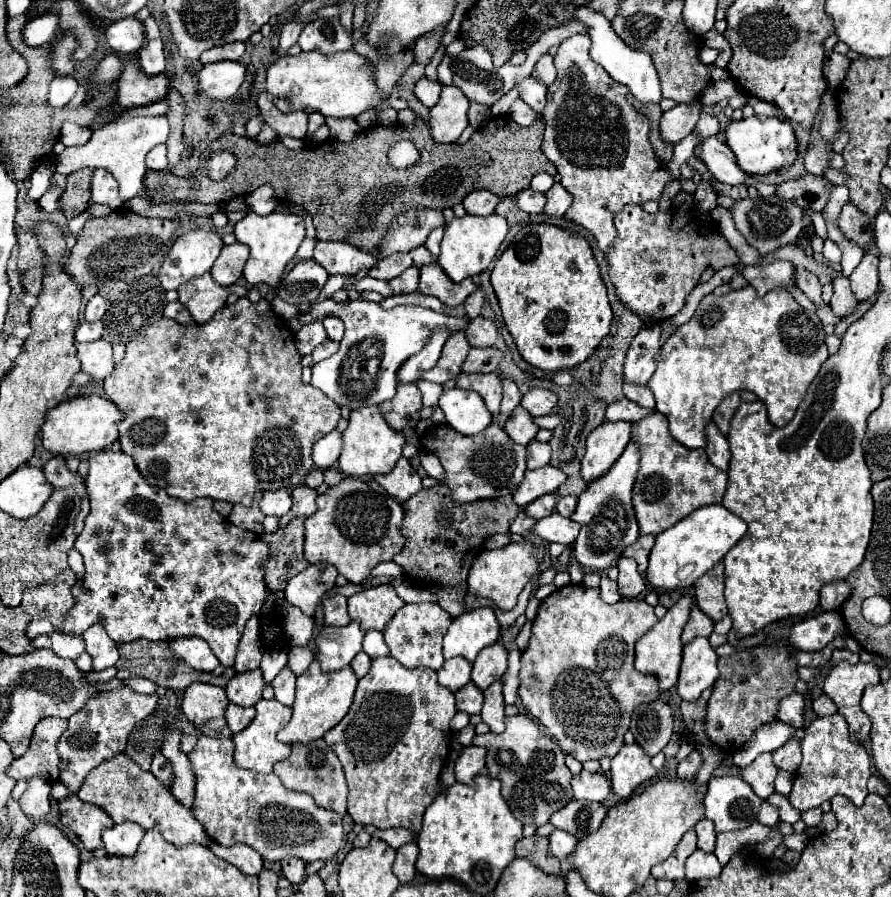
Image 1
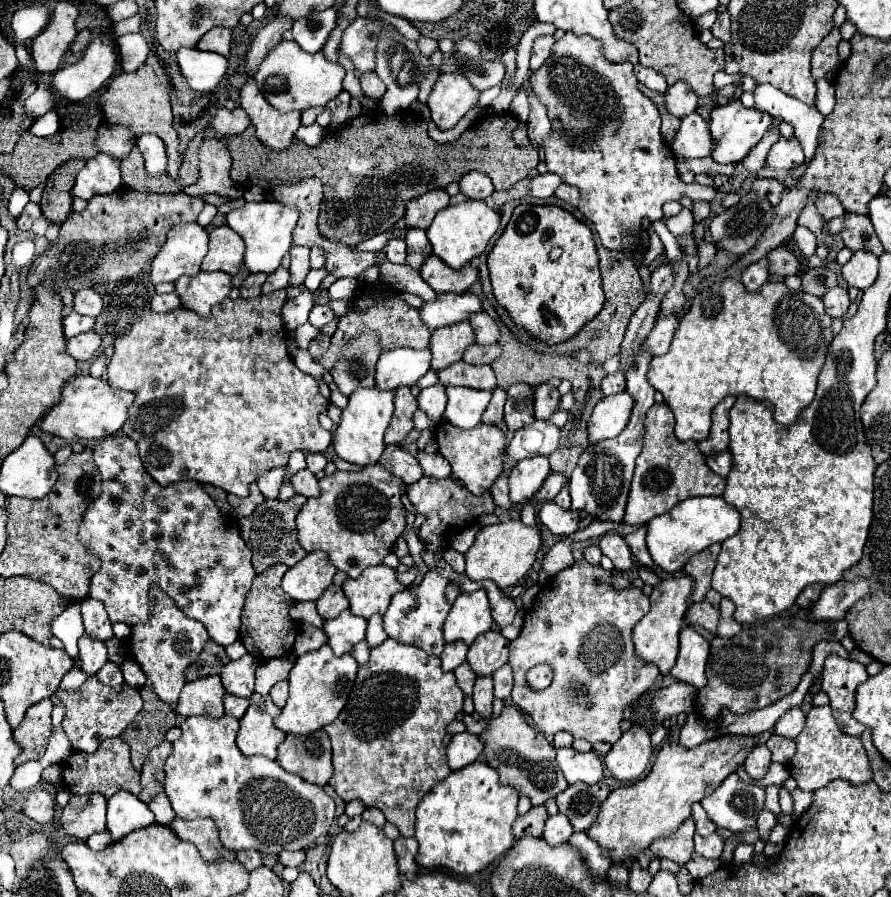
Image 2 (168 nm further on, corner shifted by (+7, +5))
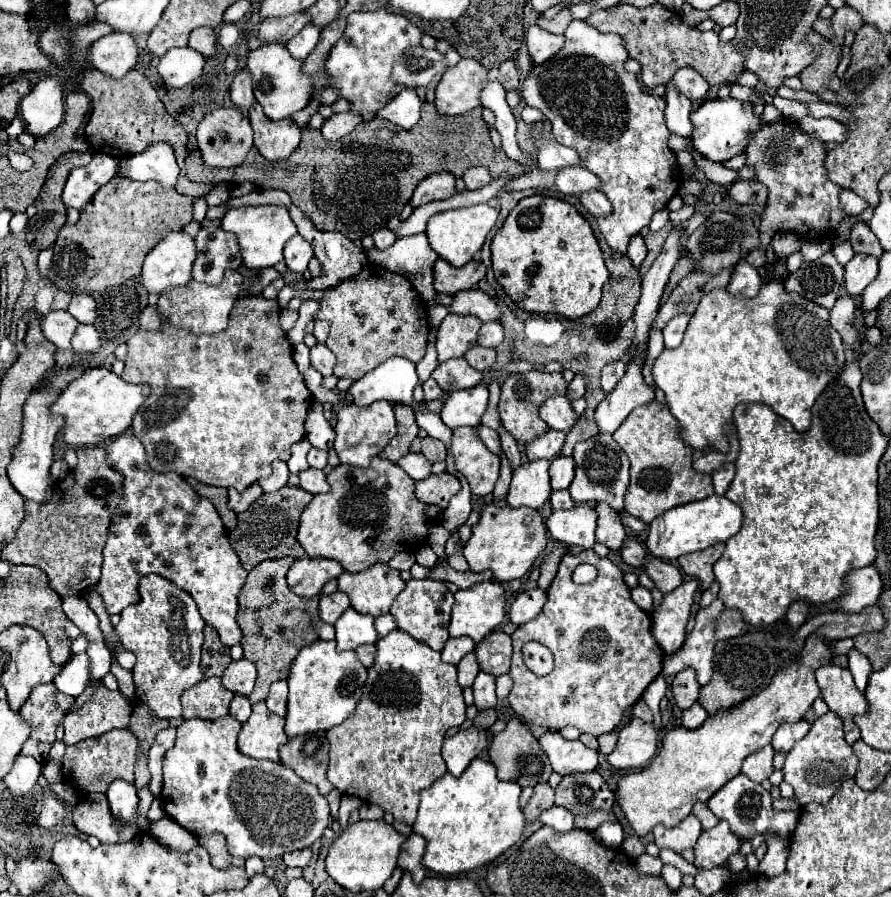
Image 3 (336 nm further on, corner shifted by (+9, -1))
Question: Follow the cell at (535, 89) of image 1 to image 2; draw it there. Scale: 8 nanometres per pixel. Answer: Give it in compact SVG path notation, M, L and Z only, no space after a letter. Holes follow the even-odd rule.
M526 86L526 94L528 94L528 104L530 104L530 118L528 118L528 138L530 142L538 144L538 150L542 140L550 134L550 120L546 116L546 106L538 100L538 96L534 94L534 90L530 86Z

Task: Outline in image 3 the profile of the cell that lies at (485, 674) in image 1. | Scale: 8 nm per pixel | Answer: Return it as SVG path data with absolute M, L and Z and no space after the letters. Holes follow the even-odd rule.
M496 630L484 638L484 642L476 644L476 658L484 672L494 676L506 674L510 670L512 656L512 640L502 630Z

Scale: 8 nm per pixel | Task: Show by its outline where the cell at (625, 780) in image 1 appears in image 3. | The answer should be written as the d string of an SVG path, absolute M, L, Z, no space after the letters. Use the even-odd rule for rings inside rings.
M634 718L628 726L618 732L618 744L608 756L608 762L620 770L640 770L658 748L658 732L652 722Z

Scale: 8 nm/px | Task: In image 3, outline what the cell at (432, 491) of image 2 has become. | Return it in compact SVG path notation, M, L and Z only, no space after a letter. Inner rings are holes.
M450 472L430 474L428 478L416 482L416 498L420 498L420 502L446 508L450 498L456 496L460 488L460 480Z

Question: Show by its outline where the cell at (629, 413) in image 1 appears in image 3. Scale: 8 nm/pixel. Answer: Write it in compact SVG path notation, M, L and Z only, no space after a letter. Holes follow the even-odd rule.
M624 358L618 360L618 362L610 362L610 364L606 364L602 368L602 388L604 388L604 392L612 392L614 390L614 386L622 378L624 370L626 370L626 360Z

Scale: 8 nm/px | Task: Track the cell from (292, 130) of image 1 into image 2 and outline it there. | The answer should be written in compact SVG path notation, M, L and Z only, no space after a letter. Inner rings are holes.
M252 78L242 86L240 106L256 126L256 136L262 144L270 146L272 150L284 150L290 146L294 132L300 128L300 114L296 110L282 114L272 108Z

